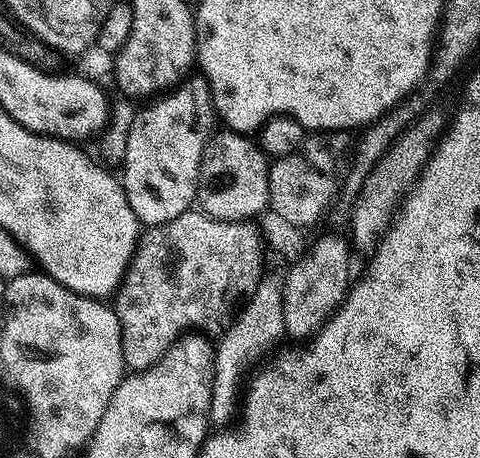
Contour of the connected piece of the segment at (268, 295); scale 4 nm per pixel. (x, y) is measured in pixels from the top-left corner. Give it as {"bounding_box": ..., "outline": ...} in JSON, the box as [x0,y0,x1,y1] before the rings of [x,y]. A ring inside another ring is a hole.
{"bounding_box":[210,279,284,426],"outline":[[[260,279],[257,290],[239,309],[235,321],[227,327],[227,331],[218,337],[214,349],[215,366],[211,373],[211,415],[210,423],[227,426],[231,419],[236,419],[237,409],[241,404],[239,387],[243,384],[243,375],[262,358],[266,352],[275,348],[279,339],[284,339],[283,331],[283,290],[278,279]],[[235,407],[236,412],[235,412]]]}

